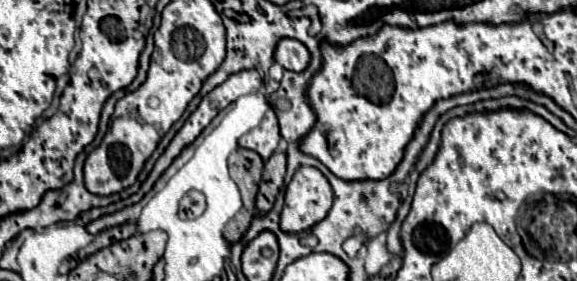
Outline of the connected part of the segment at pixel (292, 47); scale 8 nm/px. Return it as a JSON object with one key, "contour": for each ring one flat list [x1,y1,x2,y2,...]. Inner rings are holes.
{"contour":[[283,38,279,42,279,48,275,48,275,62,281,64,285,70,303,72,309,66,309,60,311,54,303,44,299,44,299,40]]}

